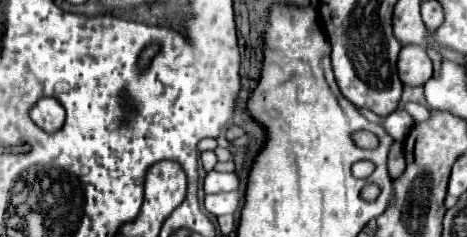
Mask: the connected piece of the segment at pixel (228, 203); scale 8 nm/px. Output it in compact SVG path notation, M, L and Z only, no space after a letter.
M230 191L230 193L218 193L218 195L206 195L204 197L204 207L208 213L220 217L226 213L236 213L240 205L240 193Z

